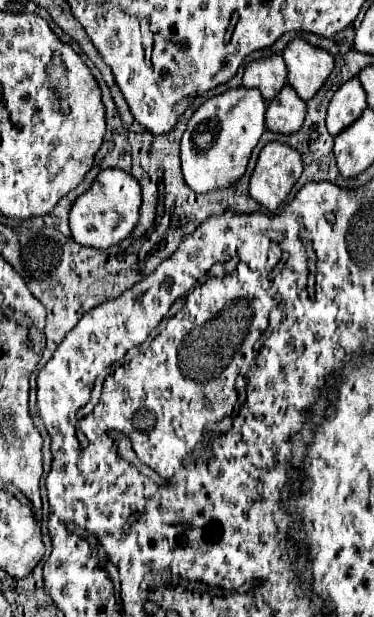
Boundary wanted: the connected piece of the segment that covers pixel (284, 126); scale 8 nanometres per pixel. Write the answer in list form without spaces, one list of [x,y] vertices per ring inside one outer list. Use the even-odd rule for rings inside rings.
[[[286,84],[280,94],[268,104],[266,128],[280,134],[292,134],[300,130],[306,118],[306,102],[298,98],[294,88]]]

